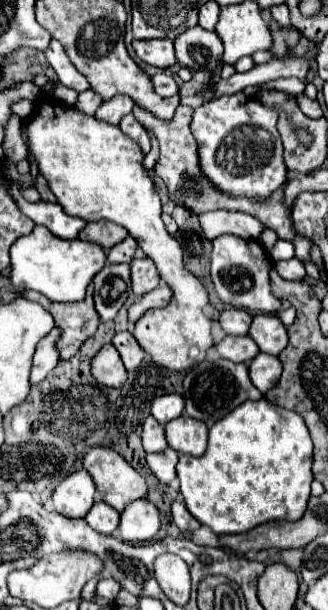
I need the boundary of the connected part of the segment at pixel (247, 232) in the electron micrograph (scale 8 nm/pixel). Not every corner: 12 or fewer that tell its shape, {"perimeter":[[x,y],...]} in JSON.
{"perimeter":[[226,209],[200,215],[204,233],[256,241],[262,225],[252,215]]}

